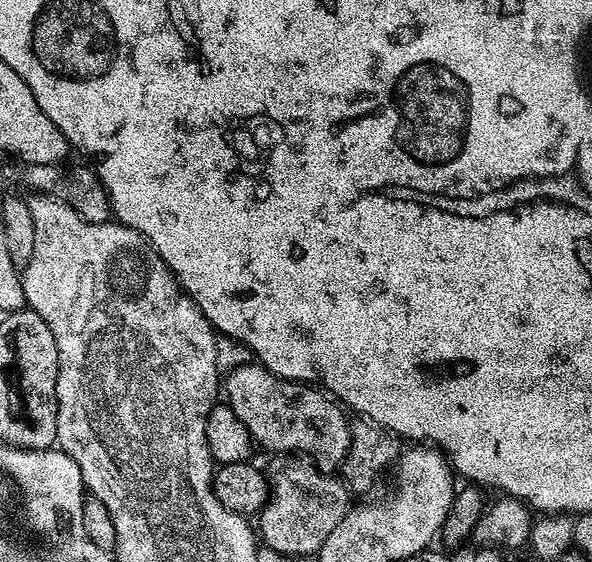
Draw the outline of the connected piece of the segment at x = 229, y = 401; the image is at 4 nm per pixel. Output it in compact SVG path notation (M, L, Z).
M248 364L226 371L221 386L225 391L226 405L231 407L235 418L245 424L256 447L264 446L267 450L275 450L271 452L276 455L298 455L302 452L310 456L319 469L328 472L334 471L334 466L342 467L346 463L347 449L351 446L351 422L346 418L348 415L344 407L328 397L322 389L305 382L291 382L287 378L277 376L262 364Z

